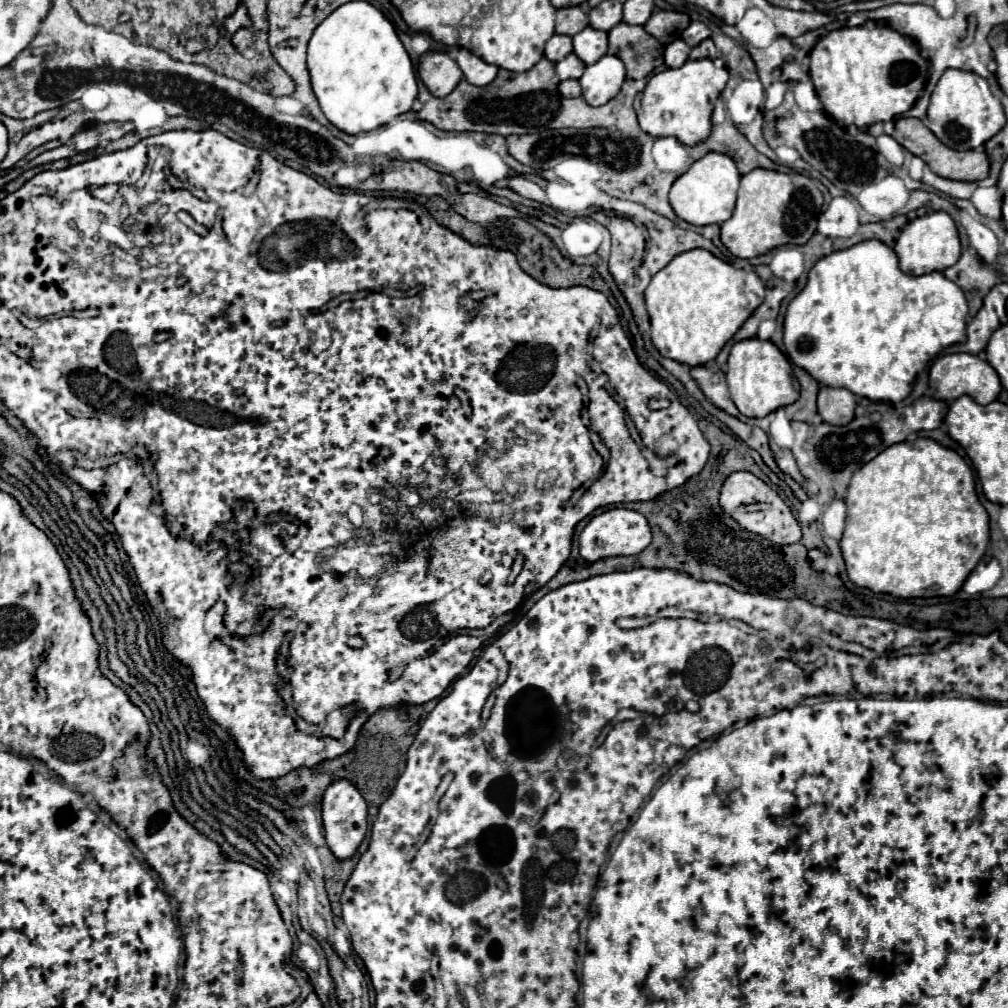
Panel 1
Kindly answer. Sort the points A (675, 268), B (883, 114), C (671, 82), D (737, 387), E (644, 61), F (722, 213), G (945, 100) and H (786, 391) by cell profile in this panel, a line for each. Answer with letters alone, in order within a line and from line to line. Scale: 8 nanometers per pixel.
A
B
C
D H
E
F
G

